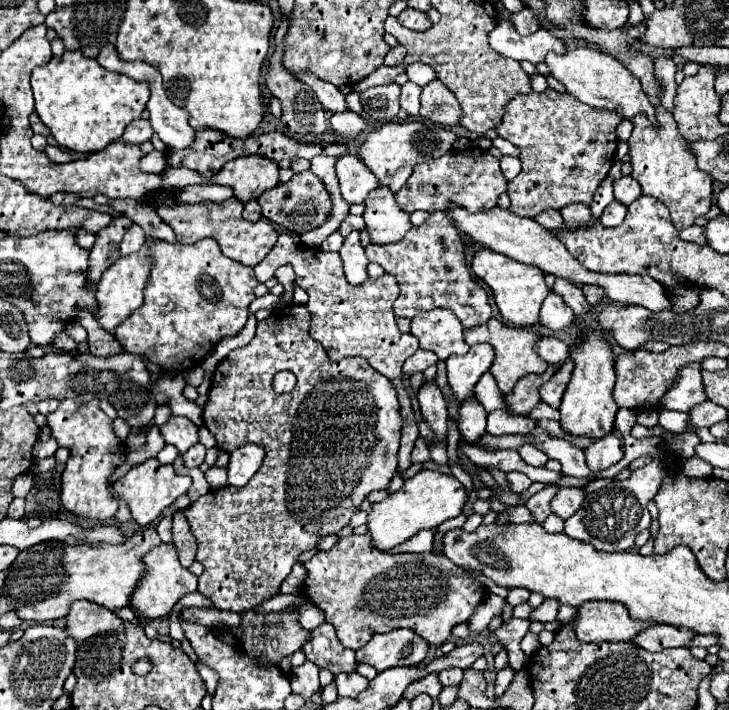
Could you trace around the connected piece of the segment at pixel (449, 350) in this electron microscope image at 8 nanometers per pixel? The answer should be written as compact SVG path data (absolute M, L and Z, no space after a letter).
M446 308L420 312L420 316L410 320L410 326L410 332L420 340L420 348L436 352L442 360L470 350L470 346L464 344L464 326L456 320L456 314Z

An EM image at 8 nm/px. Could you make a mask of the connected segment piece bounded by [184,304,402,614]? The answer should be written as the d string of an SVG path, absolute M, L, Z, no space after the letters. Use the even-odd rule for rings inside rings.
M282 306L274 310L270 318L258 322L252 342L232 350L212 374L212 386L204 406L204 424L216 438L217 447L231 453L240 446L254 443L266 450L260 474L244 488L224 486L210 490L184 510L198 542L196 560L204 566L198 592L222 610L242 614L276 596L300 554L316 548L320 538L348 526L352 514L368 494L372 490L386 490L398 470L402 416L392 382L380 376L364 358L332 362L324 346L316 344L308 330L310 312L306 306ZM280 370L298 376L294 390L288 394L274 392L272 380Z

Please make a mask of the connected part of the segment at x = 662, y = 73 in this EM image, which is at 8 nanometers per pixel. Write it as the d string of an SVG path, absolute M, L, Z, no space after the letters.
M670 56L656 58L656 78L662 82L664 96L662 96L662 106L672 110L674 106L674 96L676 96L676 82L674 82L674 60Z

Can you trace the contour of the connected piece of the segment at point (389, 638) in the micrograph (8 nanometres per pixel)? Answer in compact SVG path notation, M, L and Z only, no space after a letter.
M400 628L388 634L376 634L372 640L356 650L356 660L384 672L392 666L416 666L426 658L428 642L416 632Z

